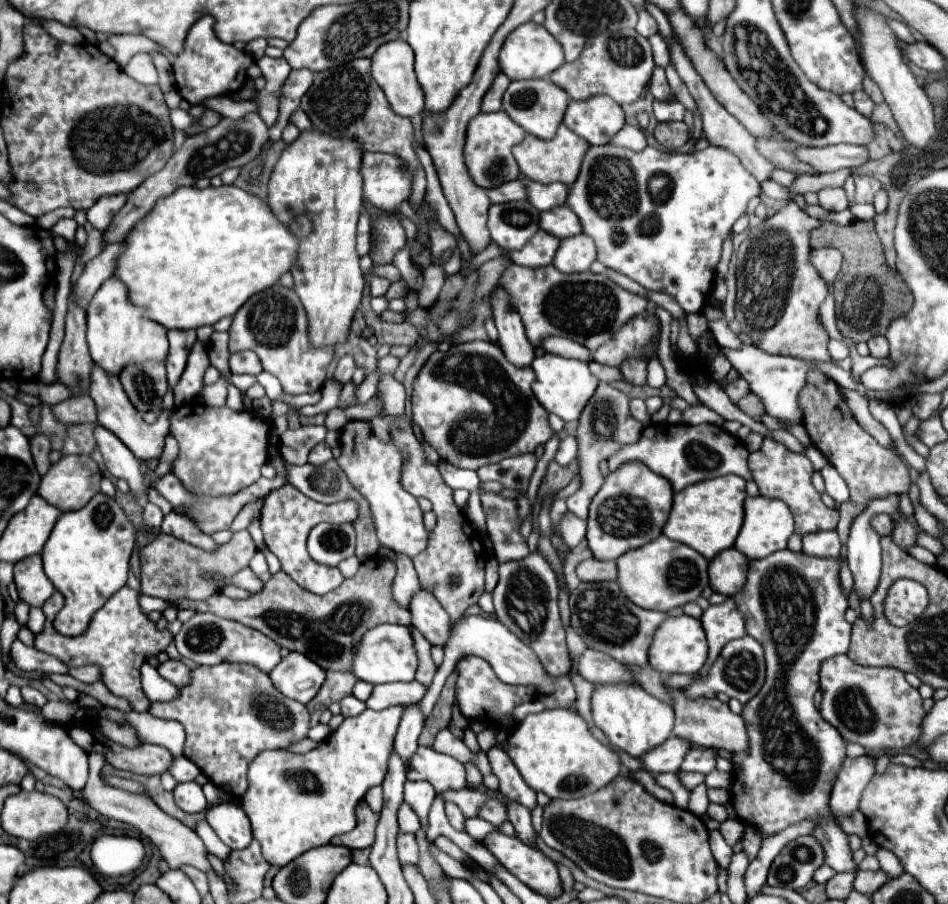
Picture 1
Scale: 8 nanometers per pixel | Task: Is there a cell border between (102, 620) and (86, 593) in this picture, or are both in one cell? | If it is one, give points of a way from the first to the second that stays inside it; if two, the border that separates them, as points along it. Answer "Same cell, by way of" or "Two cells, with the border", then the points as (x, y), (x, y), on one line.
Two cells, with the border (65, 635), (76, 637), (84, 633), (85, 629), (89, 626), (92, 616), (98, 610), (101, 610), (102, 606), (116, 592), (127, 586)

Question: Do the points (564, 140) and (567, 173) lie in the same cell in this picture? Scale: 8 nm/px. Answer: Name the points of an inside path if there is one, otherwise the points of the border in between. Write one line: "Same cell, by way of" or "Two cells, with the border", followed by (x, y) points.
Same cell, by way of (571, 145)

